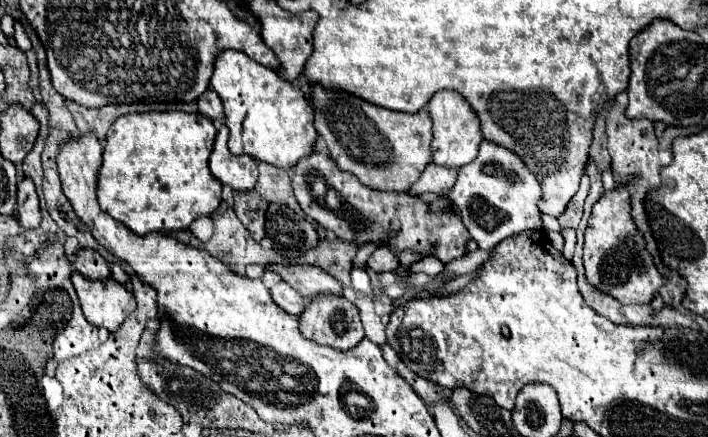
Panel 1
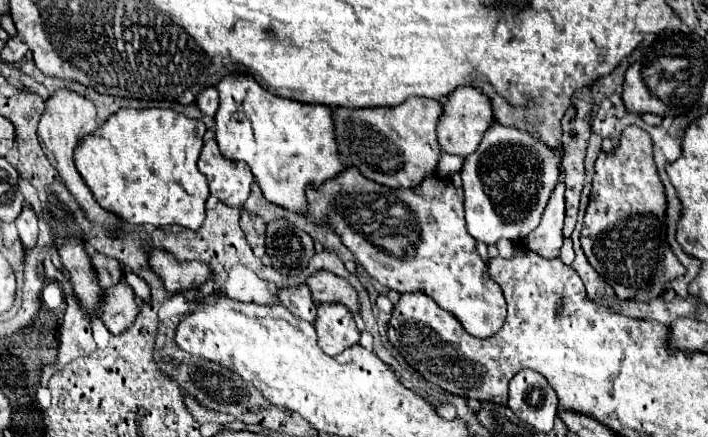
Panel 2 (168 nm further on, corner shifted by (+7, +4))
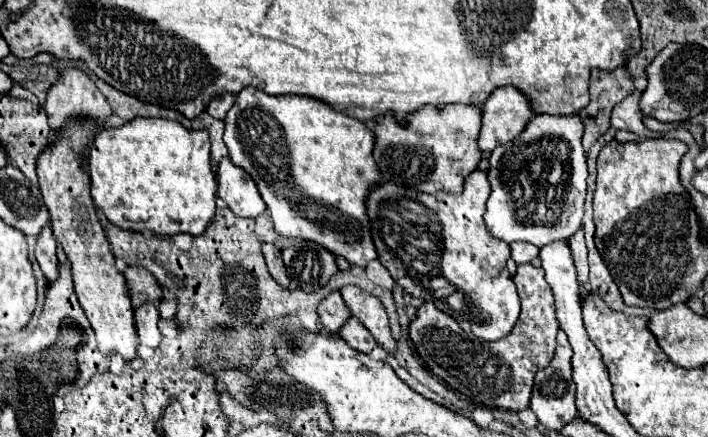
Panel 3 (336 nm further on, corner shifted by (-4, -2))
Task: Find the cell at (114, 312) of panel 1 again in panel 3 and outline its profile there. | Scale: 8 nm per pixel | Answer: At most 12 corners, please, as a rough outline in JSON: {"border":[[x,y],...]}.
{"border":[[156,306],[134,312],[142,346],[158,348],[160,312]]}

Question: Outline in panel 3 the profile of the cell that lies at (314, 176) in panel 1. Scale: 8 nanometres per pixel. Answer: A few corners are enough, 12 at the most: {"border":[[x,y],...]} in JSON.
{"border":[[488,174],[460,194],[380,184],[380,262],[466,332],[504,338],[520,300],[484,222]]}

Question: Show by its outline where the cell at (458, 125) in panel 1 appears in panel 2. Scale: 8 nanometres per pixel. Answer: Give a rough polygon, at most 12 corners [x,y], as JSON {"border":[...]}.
{"border":[[459,86],[437,122],[441,152],[477,150],[493,122],[487,96]]}

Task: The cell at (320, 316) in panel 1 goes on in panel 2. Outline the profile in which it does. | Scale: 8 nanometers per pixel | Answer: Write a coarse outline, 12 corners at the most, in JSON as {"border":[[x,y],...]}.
{"border":[[317,304],[313,326],[329,356],[361,336],[343,304]]}

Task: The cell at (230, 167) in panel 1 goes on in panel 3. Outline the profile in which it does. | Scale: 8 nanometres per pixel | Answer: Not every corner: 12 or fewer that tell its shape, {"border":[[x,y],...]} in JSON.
{"border":[[230,158],[218,166],[218,196],[236,216],[266,210],[252,178]]}

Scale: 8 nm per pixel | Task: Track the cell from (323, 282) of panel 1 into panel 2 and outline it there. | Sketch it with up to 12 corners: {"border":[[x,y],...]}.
{"border":[[317,270],[305,284],[313,302],[341,302],[359,310],[351,284],[337,274]]}

